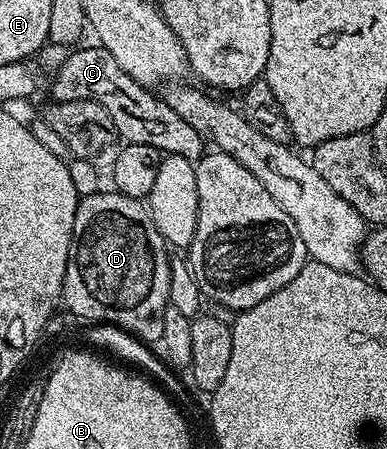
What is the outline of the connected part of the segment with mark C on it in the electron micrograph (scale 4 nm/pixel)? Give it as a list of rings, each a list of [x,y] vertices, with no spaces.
[[[98,44],[82,47],[69,51],[72,53],[65,58],[54,78],[50,92],[52,94],[51,99],[55,103],[60,101],[94,101],[108,112],[109,117],[113,120],[114,131],[121,141],[152,146],[160,153],[182,156],[193,162],[202,159],[206,152],[205,140],[197,130],[184,121],[184,118],[180,117],[180,114],[176,113],[176,110],[172,110],[168,106],[165,99],[159,95],[158,97],[154,96],[155,93],[151,89],[143,87],[130,75],[125,74],[116,58],[113,58],[106,48]]]

